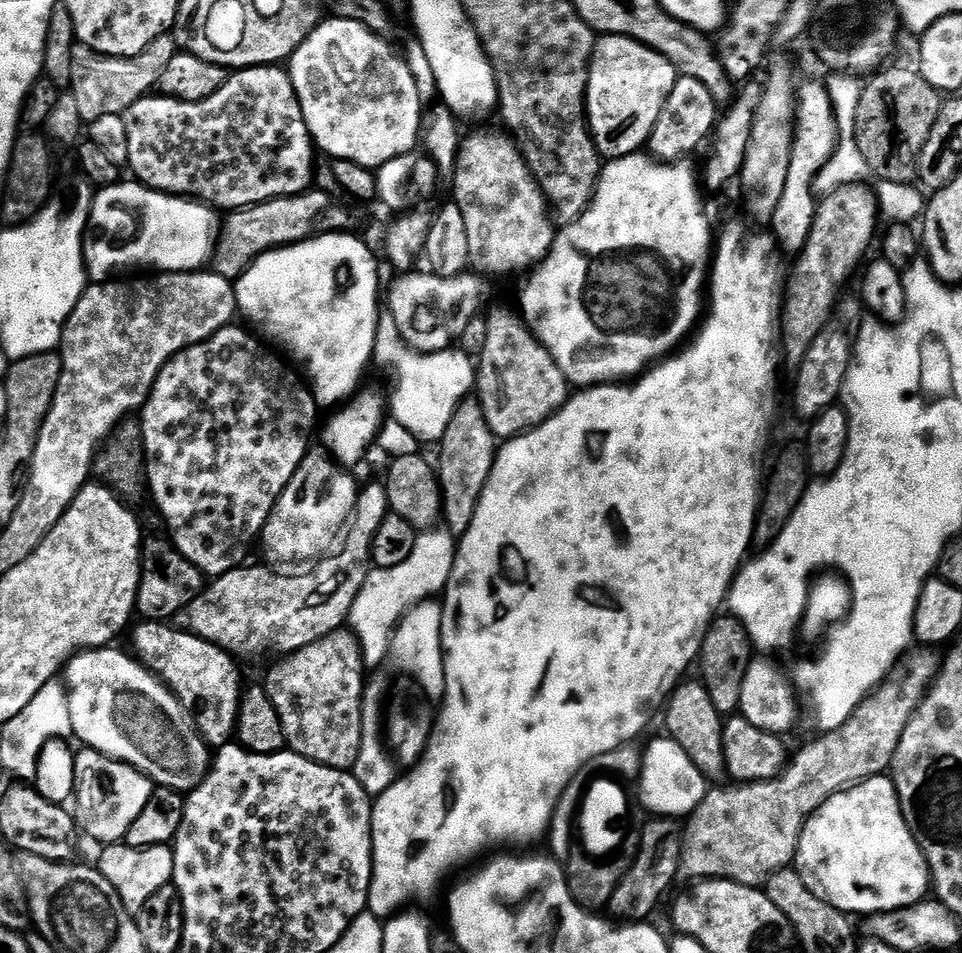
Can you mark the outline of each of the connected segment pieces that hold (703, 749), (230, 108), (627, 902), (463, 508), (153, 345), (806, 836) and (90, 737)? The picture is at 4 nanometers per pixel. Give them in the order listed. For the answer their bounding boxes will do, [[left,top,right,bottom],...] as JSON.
[[664,681,725,783],[122,66,314,210],[610,818,681,922],[438,422,498,534],[26,270,237,492],[794,775,930,914],[62,646,210,794]]

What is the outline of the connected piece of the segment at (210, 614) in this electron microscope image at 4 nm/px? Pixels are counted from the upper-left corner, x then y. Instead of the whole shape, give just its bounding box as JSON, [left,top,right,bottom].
[178,543,363,658]

